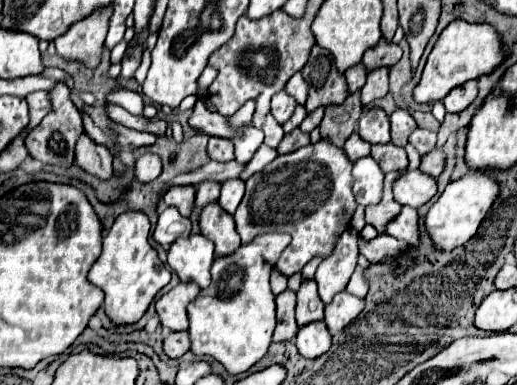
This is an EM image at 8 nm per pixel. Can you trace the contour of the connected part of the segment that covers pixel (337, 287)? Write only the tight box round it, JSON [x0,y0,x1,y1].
[315,232,357,304]

